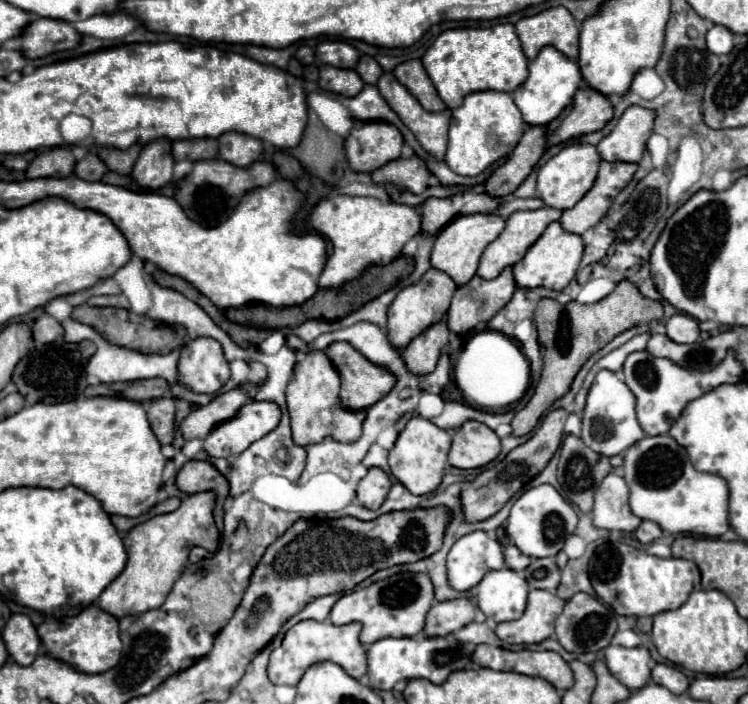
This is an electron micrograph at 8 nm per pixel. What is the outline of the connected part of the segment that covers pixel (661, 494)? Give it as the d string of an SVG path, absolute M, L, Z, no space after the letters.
M644 436L624 452L622 476L630 488L630 510L642 518L656 522L670 534L700 534L718 538L728 526L728 484L724 478L694 470L684 448L670 436Z

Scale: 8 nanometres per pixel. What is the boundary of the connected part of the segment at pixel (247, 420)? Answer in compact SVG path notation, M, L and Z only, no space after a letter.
M250 400L234 418L222 422L206 438L204 450L214 458L228 458L244 452L252 442L272 432L280 422L280 406L274 402Z

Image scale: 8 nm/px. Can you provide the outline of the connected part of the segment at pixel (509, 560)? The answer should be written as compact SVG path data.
M508 544L504 548L504 560L506 560L506 566L512 568L514 572L522 572L530 564L530 558L520 554L520 550L514 544Z

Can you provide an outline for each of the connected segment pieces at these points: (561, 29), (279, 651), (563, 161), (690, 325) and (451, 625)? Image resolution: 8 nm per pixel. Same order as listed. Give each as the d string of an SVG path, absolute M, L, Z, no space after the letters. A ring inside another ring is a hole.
M552 6L534 16L520 18L516 22L516 34L530 60L534 60L536 54L550 44L570 58L578 56L580 24L564 6Z
M302 620L296 626L292 626L286 634L284 640L278 648L272 650L270 654L270 664L268 664L268 678L272 684L290 684L296 686L300 678L304 676L306 668L318 662L334 662L342 666L352 678L360 678L366 674L368 662L364 658L366 650L358 640L362 626L358 622L350 622L346 626L334 626L332 622L316 622L316 620Z
M568 144L556 156L552 156L538 172L538 196L546 206L566 210L572 208L592 188L600 166L600 154L592 144Z
M674 314L666 322L666 336L672 338L674 342L680 342L680 344L692 344L700 336L698 320L688 314Z
M452 600L452 602L434 602L426 614L424 636L448 636L450 632L460 630L462 626L474 620L476 602L474 600Z

